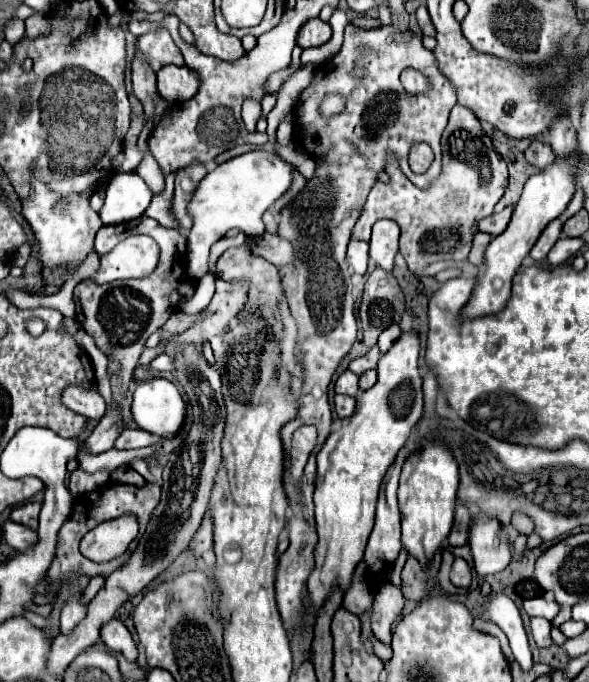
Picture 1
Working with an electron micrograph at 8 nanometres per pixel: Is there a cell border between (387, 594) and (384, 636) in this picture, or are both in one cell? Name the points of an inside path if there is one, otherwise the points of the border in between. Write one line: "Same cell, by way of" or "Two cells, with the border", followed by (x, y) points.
Same cell, by way of (384, 615)

